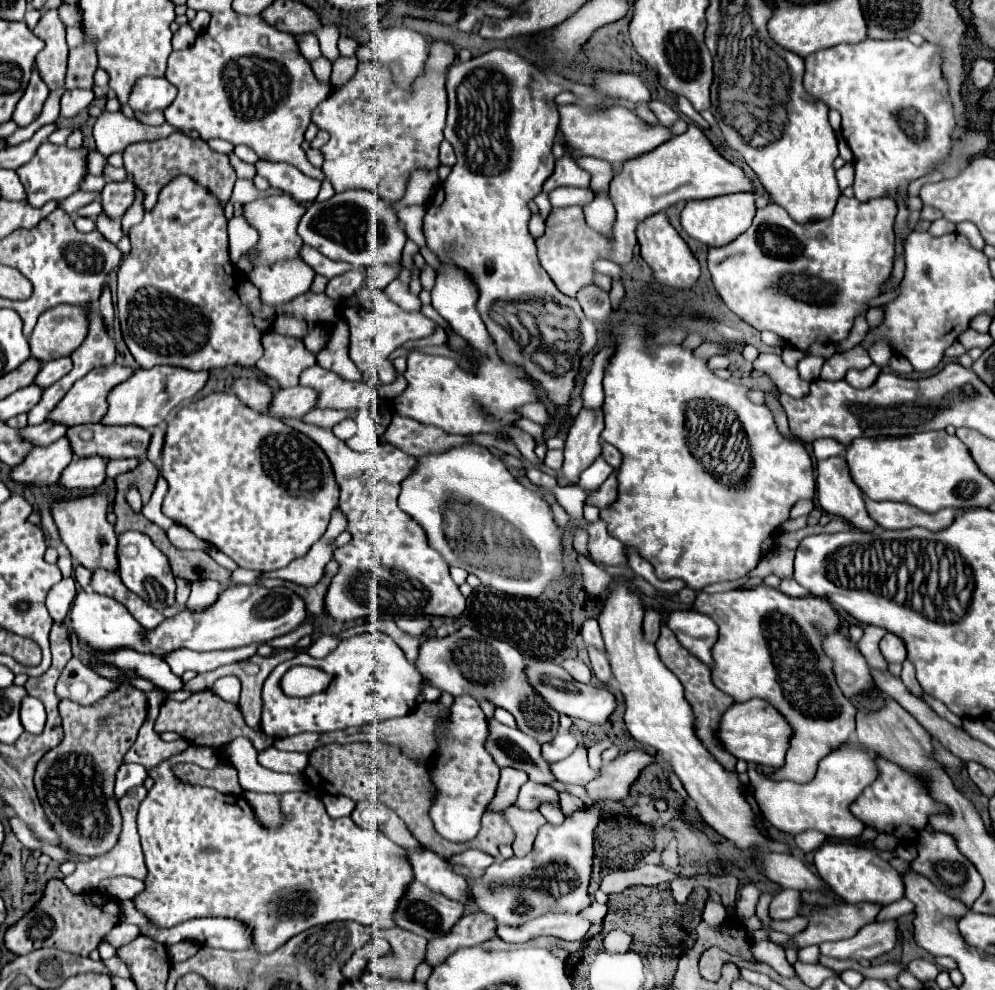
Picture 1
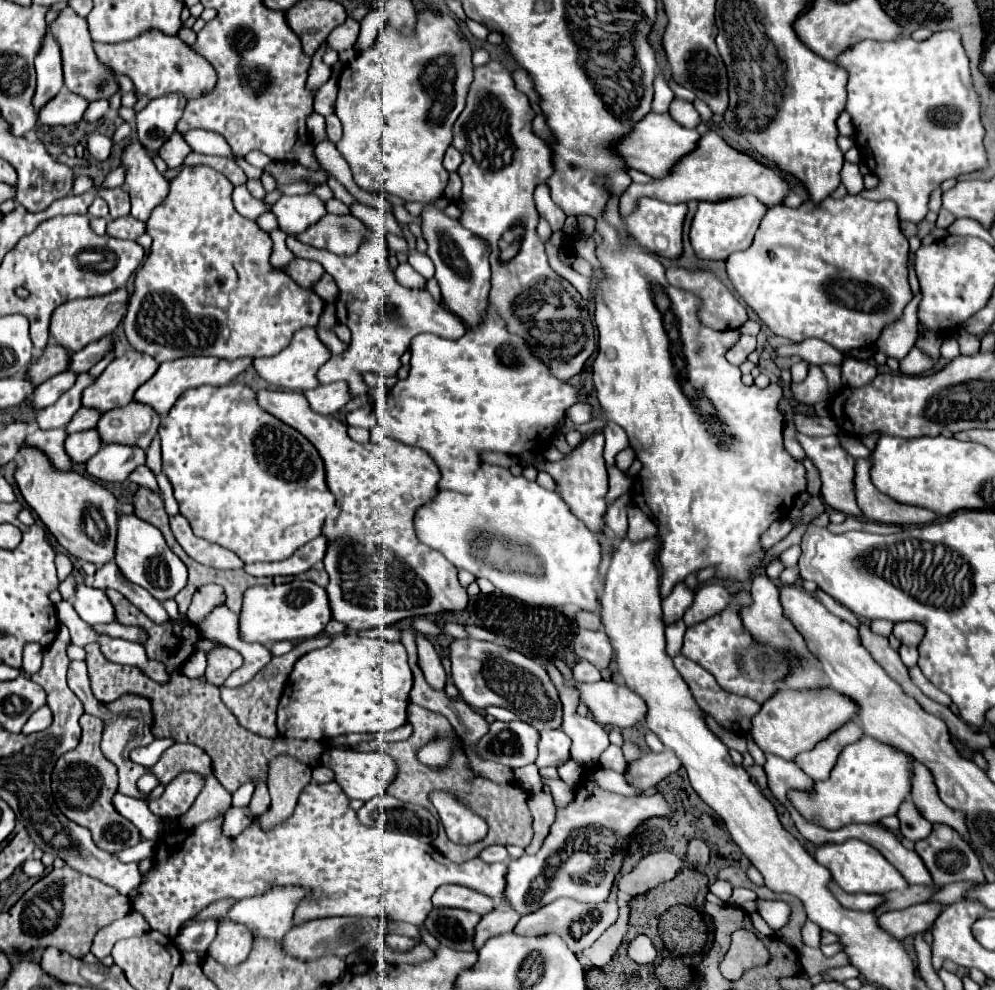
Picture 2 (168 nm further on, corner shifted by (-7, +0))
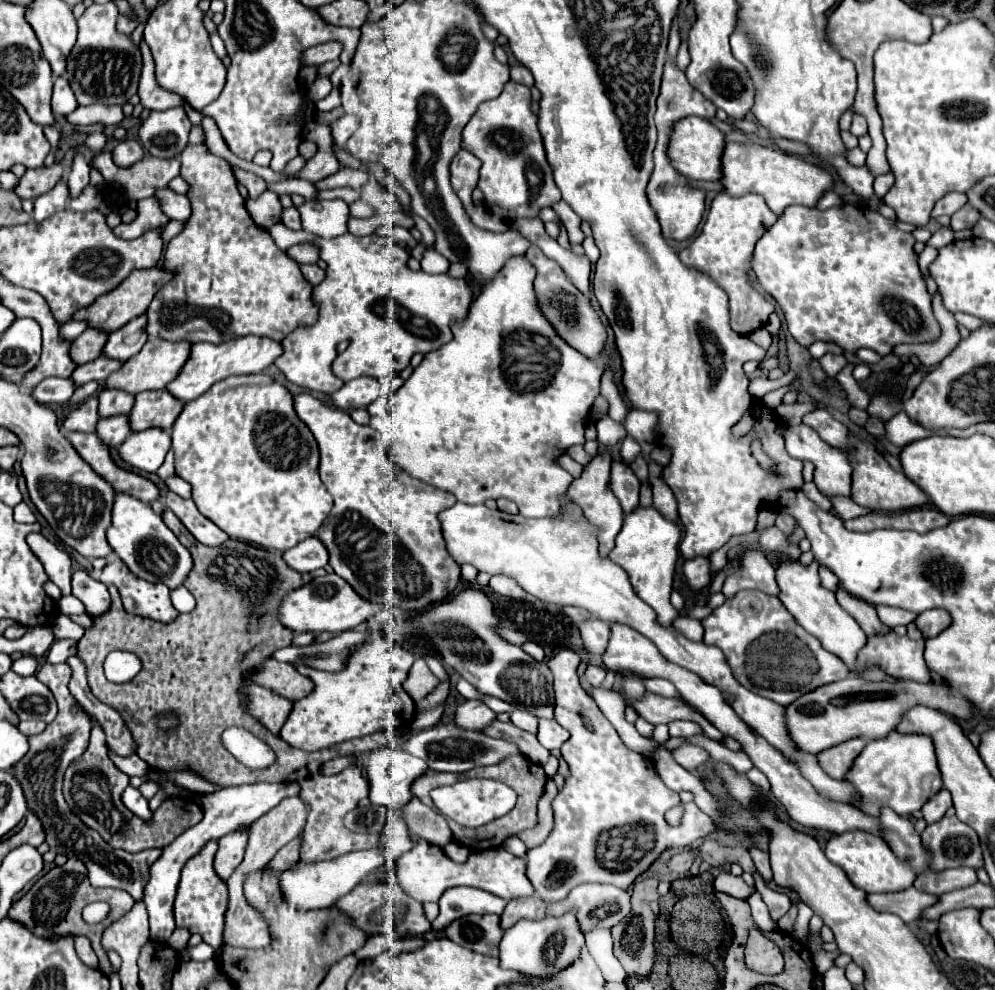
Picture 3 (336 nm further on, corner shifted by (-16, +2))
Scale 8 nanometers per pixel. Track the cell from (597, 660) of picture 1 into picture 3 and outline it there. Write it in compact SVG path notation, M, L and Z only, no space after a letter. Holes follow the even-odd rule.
M592 617L588 621L582 621L578 625L580 633L582 633L582 641L584 647L592 653L592 655L602 655L608 647L608 639L610 639L610 627L608 623Z

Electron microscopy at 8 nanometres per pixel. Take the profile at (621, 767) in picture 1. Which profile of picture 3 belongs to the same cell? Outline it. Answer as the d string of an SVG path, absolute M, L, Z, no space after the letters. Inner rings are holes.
M682 745L682 747L678 747L678 749L674 751L674 761L676 761L678 765L682 765L684 769L692 771L692 769L696 769L698 765L710 761L710 755L708 755L708 751L702 749L702 747Z

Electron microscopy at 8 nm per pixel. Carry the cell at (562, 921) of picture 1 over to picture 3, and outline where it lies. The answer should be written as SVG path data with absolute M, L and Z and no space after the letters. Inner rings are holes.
M584 883L572 889L564 901L550 905L546 915L562 915L568 909L578 909L584 933L594 925L612 927L630 913L630 893L614 885Z

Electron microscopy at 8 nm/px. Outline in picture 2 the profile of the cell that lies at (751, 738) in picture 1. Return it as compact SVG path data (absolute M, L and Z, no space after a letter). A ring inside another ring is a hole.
M779 689L761 705L759 713L751 719L749 737L765 755L777 755L781 759L793 761L795 755L813 749L821 739L825 739L831 731L855 715L855 703L833 689Z

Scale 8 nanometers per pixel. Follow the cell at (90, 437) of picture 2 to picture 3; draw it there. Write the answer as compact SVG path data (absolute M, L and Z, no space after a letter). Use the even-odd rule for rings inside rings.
M114 415L114 417L104 417L98 421L98 429L96 429L98 437L110 445L110 447L118 447L124 443L124 439L128 435L132 435L132 429L128 425L128 415Z

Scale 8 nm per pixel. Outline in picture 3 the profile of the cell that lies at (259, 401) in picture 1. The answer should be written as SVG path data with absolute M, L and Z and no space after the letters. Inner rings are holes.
M308 393L296 395L294 407L298 417L310 427L318 441L320 477L328 493L334 497L334 507L328 519L314 535L328 549L334 573L348 581L364 599L384 603L388 607L400 605L408 611L426 609L430 603L450 595L458 585L460 567L446 549L438 513L450 509L456 503L456 497L452 497L448 491L440 491L420 479L414 479L392 465L386 449L380 445L380 435L370 425L354 423L346 411L324 405L320 399L310 397Z

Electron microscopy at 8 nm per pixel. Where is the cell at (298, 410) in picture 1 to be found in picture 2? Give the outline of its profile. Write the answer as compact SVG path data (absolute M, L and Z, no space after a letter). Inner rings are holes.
M331 383L331 385L319 385L311 391L303 391L305 399L309 401L311 409L323 415L333 415L337 413L345 403L351 401L351 395L347 391L347 385L341 383Z

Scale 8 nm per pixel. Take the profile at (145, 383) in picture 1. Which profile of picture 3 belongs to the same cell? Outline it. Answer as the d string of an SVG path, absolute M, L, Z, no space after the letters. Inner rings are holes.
M236 337L232 341L224 341L224 345L208 345L208 343L196 343L192 345L192 353L188 363L184 365L182 373L176 377L176 381L168 383L168 391L182 399L192 401L206 393L216 381L222 381L230 375L248 375L248 373L260 373L268 365L276 361L282 353L282 343L272 341L270 337Z

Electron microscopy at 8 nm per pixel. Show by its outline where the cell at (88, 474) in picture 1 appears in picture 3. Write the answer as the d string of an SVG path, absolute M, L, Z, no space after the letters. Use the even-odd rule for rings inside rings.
M144 429L132 433L122 445L120 455L126 463L140 471L154 473L170 449L170 435L166 429Z

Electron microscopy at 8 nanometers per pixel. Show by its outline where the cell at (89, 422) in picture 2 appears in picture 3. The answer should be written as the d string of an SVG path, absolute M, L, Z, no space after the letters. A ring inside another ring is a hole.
M104 389L100 393L100 417L112 417L120 413L130 413L134 405L134 395L122 389Z

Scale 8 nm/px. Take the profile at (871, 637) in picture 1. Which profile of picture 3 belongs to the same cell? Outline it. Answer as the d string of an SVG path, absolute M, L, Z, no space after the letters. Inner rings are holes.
M878 605L876 611L878 611L880 621L882 621L884 625L890 625L890 627L896 627L896 625L908 625L908 623L912 623L912 621L918 617L916 613L902 611L902 609L898 609L898 607L886 607L886 605L882 605L882 607Z

